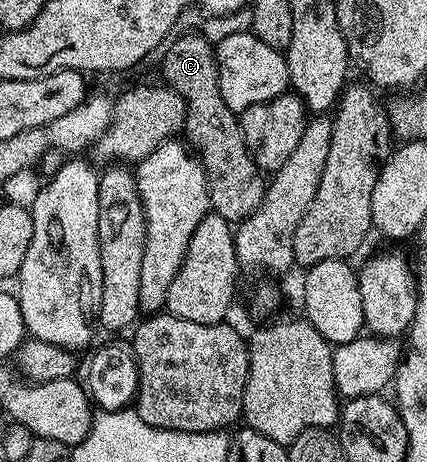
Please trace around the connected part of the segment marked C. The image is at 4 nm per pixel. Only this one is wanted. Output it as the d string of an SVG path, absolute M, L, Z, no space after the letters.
M200 32L183 33L167 43L163 54L164 63L160 66L163 81L184 97L186 120L182 134L204 165L211 209L230 224L239 224L262 204L266 178L246 148L237 111L222 100L213 43Z

